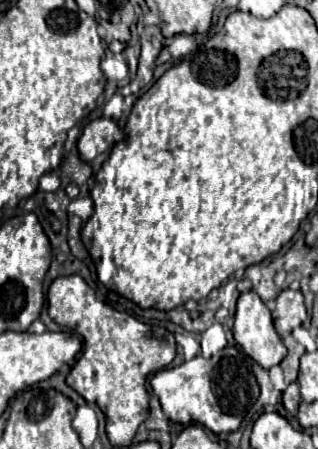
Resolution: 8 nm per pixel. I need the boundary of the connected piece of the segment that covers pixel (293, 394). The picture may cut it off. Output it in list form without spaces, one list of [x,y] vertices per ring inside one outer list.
[[[292,382],[282,395],[282,402],[284,408],[290,412],[290,414],[296,414],[300,405],[300,392],[299,386],[296,382]]]

